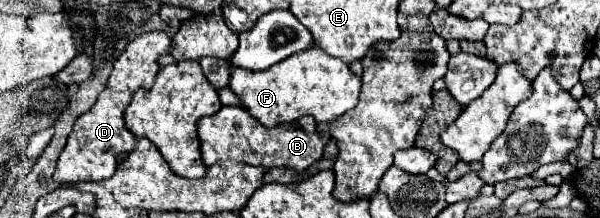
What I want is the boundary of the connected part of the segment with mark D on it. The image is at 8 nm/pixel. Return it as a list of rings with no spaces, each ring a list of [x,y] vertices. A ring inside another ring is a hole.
[[[163,31],[143,33],[125,47],[125,51],[115,61],[115,67],[109,75],[105,91],[97,97],[97,103],[93,105],[93,109],[77,117],[73,131],[69,133],[67,145],[57,159],[57,169],[53,177],[57,183],[71,185],[81,181],[101,181],[101,179],[109,179],[115,173],[117,157],[129,155],[137,143],[133,133],[125,127],[123,113],[127,105],[131,103],[131,97],[135,95],[135,91],[149,89],[153,85],[153,79],[157,77],[157,71],[159,71],[157,59],[169,53],[169,49],[171,49],[171,37]]]

